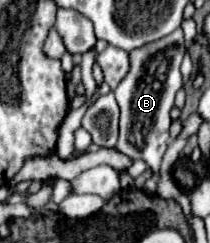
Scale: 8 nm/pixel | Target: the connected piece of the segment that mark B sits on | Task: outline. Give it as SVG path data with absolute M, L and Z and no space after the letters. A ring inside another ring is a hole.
M181 28L171 32L169 36L163 36L161 40L135 48L129 52L129 72L115 88L115 98L121 108L117 150L123 152L125 156L129 156L131 160L143 160L155 172L155 176L151 180L147 180L147 184L145 184L145 190L151 194L157 192L159 164L171 142L169 112L173 108L175 94L183 86L181 72L179 72L183 54L185 54L185 44L183 44Z

